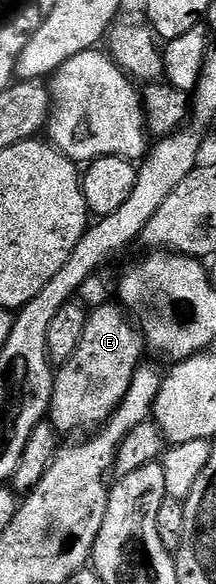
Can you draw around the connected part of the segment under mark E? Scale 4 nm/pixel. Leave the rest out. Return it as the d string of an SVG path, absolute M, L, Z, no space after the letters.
M121 306L96 307L87 314L84 337L80 337L76 353L57 368L54 377L48 419L59 436L74 435L77 431L93 433L105 427L132 385L134 374L143 362L142 351L142 332Z

